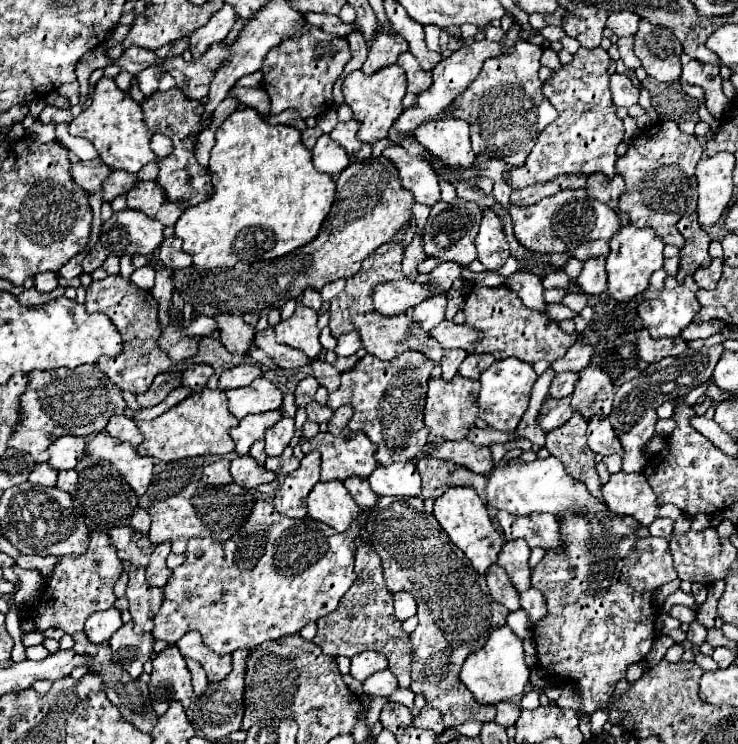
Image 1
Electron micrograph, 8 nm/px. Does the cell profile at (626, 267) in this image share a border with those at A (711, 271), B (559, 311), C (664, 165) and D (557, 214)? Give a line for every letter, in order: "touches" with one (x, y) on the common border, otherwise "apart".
A: apart
B: apart
C: touches (649, 228)
D: touches (615, 233)

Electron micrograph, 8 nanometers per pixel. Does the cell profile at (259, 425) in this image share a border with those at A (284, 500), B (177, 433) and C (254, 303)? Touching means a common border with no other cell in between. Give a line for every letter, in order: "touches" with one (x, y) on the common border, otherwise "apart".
A: apart
B: touches (231, 437)
C: apart

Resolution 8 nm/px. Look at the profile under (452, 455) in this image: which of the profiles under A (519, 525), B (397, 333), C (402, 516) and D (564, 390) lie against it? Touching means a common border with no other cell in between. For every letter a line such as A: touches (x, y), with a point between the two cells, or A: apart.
A: apart
B: apart
C: apart
D: apart

